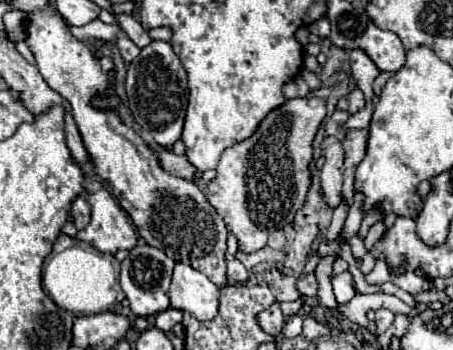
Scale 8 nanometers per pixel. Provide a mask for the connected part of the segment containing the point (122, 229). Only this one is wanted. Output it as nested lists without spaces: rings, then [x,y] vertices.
[[[98,190],[90,196],[86,196],[86,200],[90,202],[92,206],[92,222],[88,224],[88,228],[82,232],[78,232],[78,240],[84,240],[84,242],[90,242],[94,244],[100,252],[106,252],[106,254],[116,254],[118,250],[130,250],[138,244],[138,234],[136,234],[136,228],[134,224],[130,222],[126,210],[110,196],[108,190]]]

